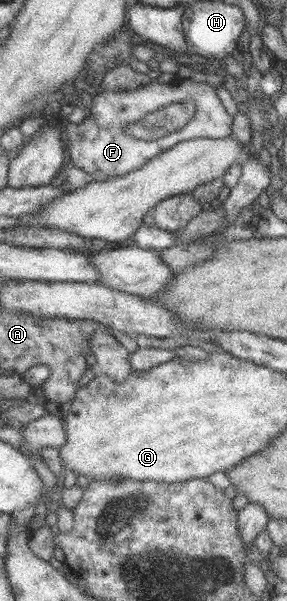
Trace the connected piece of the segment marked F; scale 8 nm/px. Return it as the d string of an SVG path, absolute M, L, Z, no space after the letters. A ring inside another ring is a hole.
M155 66L146 77L134 76L134 80L138 85L133 88L126 86L125 91L114 92L108 88L100 90L89 103L90 117L81 123L72 123L68 128L72 136L68 138L67 146L70 164L90 173L95 181L103 182L142 169L148 162L173 149L180 142L200 138L224 139L233 134L234 117L226 112L226 106L216 94L215 79L204 82L182 79L176 74L162 72ZM184 100L195 102L196 114L182 130L150 141L136 139L128 134L128 123L140 121L148 113L158 112L164 106Z

